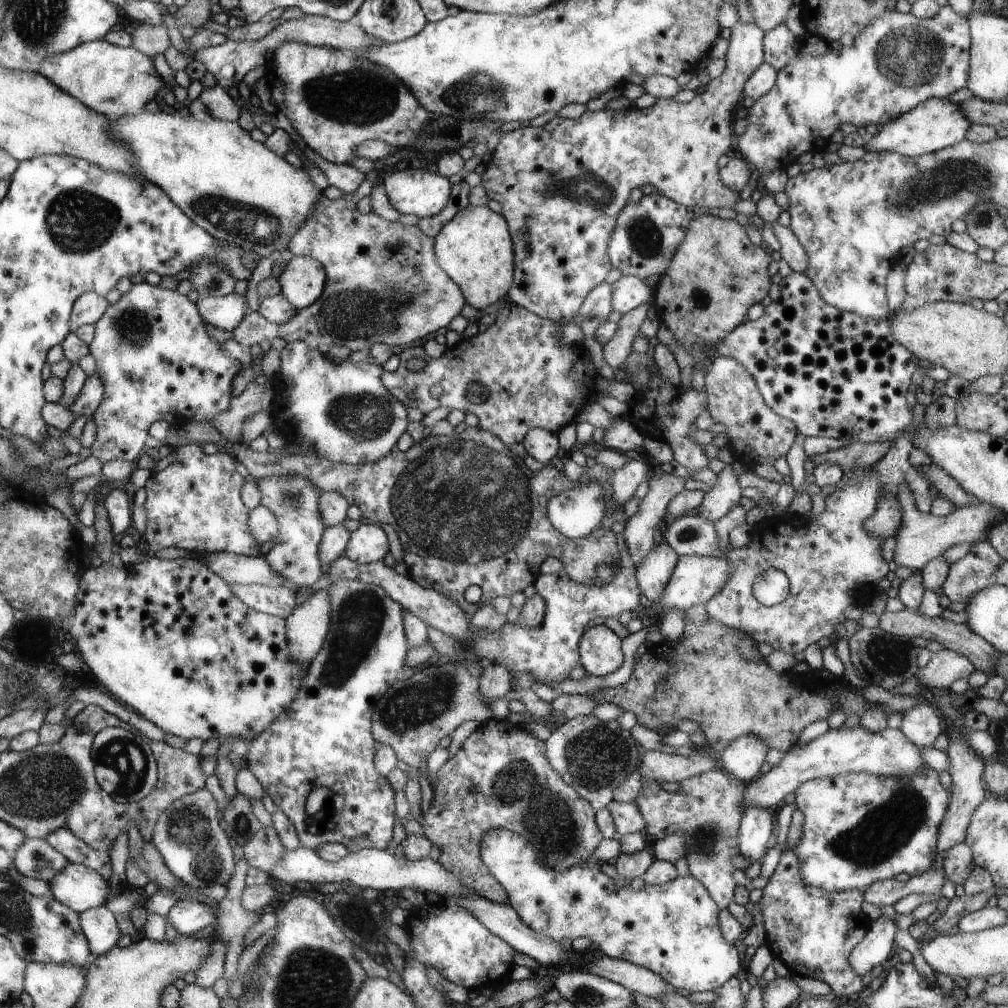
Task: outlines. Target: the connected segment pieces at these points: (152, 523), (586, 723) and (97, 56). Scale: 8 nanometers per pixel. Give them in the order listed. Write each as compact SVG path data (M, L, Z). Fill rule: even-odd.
M184 445L176 448L167 448L165 452L173 450L177 452L175 461L164 470L152 473L144 488L147 492L143 504L146 514L146 529L141 538L148 545L149 552L158 552L162 548L184 548L184 550L213 553L232 553L247 557L260 557L259 539L251 533L250 510L242 502L242 485L246 478L234 470L234 460L228 453L218 451L208 460L204 458L204 452L198 445Z
M578 715L566 723L557 727L551 736L545 741L545 755L550 766L560 776L572 785L572 788L584 799L587 800L597 811L599 808L607 807L610 801L614 800L613 792L619 784L628 778L632 772L639 768L642 749L632 738L630 731L622 728L617 721L600 721L592 715Z
M104 39L97 41L90 41L89 43L82 43L78 45L76 48L73 48L69 51L64 51L63 53L56 53L53 55L48 55L44 60L41 61L38 73L44 75L46 78L51 79L56 86L60 87L60 90L67 91L68 94L71 94L74 98L79 99L80 102L83 102L86 106L91 107L92 110L96 112L101 112L102 114L107 115L109 119L117 119L124 115L138 115L144 106L148 104L151 100L154 100L155 96L164 88L166 90L166 86L172 90L172 86L168 86L165 81L161 78L160 74L156 71L156 67L154 67L153 59L149 55L145 55L143 51L136 50L134 47L119 47L113 45L112 43L106 42Z

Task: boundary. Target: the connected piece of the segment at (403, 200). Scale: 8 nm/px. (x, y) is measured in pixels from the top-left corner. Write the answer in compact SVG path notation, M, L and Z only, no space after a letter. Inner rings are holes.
M408 168L404 171L385 174L382 179L379 179L379 182L386 190L394 208L397 208L402 214L415 214L419 219L440 214L450 200L450 186L452 184L448 182L448 177L436 174L436 172Z

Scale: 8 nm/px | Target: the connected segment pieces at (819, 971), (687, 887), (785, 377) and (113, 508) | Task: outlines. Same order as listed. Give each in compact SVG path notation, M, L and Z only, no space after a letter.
M786 850L782 853L774 874L763 889L759 907L764 921L765 944L773 958L781 960L787 966L791 976L806 976L826 982L832 990L832 997L854 998L854 994L865 992L860 974L855 973L849 963L850 953L865 937L872 922L870 917L862 911L864 891L850 889L830 892L812 885L805 885L801 877L801 860L796 853Z
M494 829L482 838L482 859L492 876L504 887L507 902L515 908L523 923L556 942L570 940L576 946L595 944L604 957L620 959L659 974L674 989L688 992L715 991L732 977L742 975L742 964L736 947L722 934L719 925L719 906L706 887L692 875L676 877L663 885L649 885L635 890L618 886L602 871L602 862L594 856L568 870L558 870L543 863L535 846L523 836L506 829Z
M791 273L779 283L780 297L764 307L764 312L758 320L741 322L732 332L726 334L713 346L713 354L736 359L754 377L759 391L766 404L785 419L791 420L806 437L830 437L846 440L849 443L879 443L892 441L898 433L903 433L912 424L912 408L908 408L906 394L911 390L911 375L918 366L920 359L915 357L905 346L902 346L893 336L887 319L869 319L830 306L820 296L814 283L805 275Z
M122 485L114 487L105 498L104 506L108 512L110 530L116 541L124 536L132 524L131 510L133 505Z

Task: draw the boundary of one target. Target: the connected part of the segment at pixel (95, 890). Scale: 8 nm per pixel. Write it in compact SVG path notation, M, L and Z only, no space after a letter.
M68 863L53 876L53 880L50 879L47 883L50 890L53 891L53 897L71 907L78 914L92 907L103 906L105 900L111 896L108 880L101 876L98 871L81 864Z

